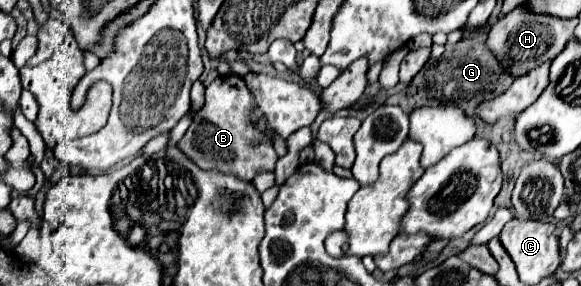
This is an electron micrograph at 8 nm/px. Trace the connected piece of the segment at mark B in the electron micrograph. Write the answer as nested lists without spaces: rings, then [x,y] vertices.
[[[238,75],[216,77],[206,87],[206,103],[196,113],[192,125],[178,141],[178,147],[202,169],[216,169],[224,173],[234,173],[244,181],[252,181],[258,173],[274,171],[278,155],[270,141],[252,145],[254,137],[264,137],[264,123],[256,127],[248,123],[248,111],[252,109],[252,95]]]

